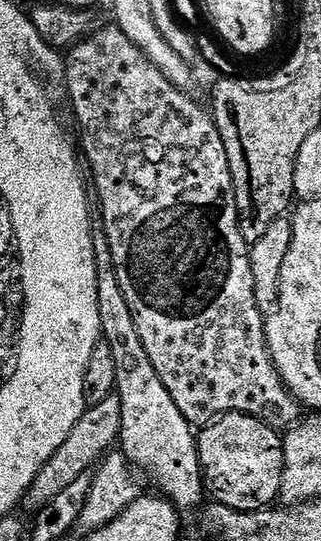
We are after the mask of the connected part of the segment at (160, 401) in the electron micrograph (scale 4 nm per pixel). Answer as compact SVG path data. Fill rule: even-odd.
M92 214L91 232L97 265L97 311L101 313L101 339L113 352L113 366L117 369L115 389L121 401L123 426L119 430L118 446L132 468L140 467L155 482L154 490L162 498L170 499L180 512L186 513L202 501L203 495L205 499L196 432L181 409L177 409L177 401L169 397L169 389L165 389L161 377L157 377L157 369L153 369L153 361L149 361L149 353L145 353L145 345L141 345L141 333L137 333L129 301L125 301L125 293L121 293L121 281L117 281L102 214Z

